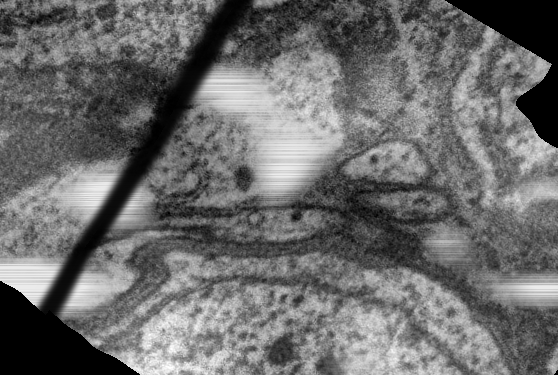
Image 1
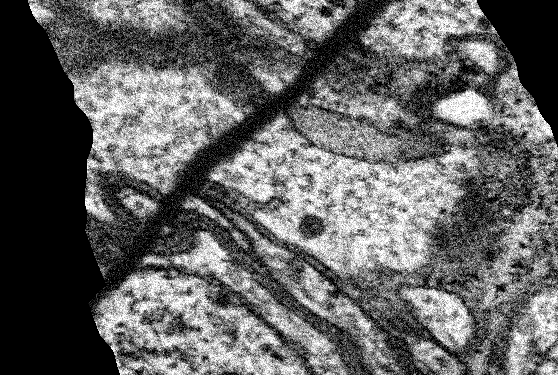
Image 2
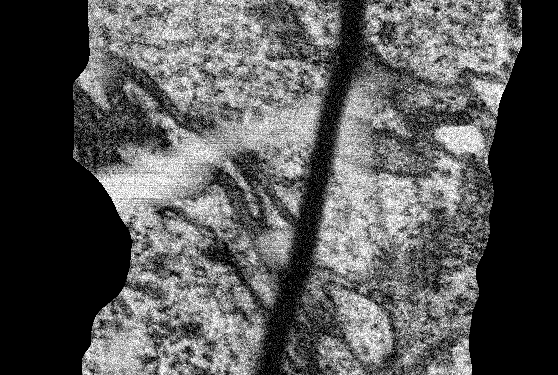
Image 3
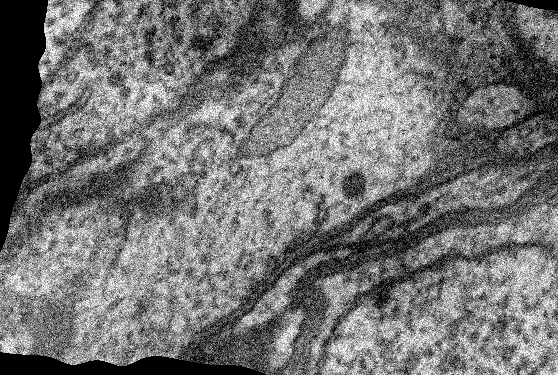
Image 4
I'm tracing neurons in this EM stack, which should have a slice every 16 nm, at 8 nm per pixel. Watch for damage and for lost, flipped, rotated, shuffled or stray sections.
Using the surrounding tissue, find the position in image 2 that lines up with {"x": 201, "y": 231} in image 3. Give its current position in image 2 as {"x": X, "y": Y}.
{"x": 206, "y": 281}

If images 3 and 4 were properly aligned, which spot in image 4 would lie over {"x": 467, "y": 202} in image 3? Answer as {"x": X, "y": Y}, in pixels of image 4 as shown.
{"x": 376, "y": 1}

